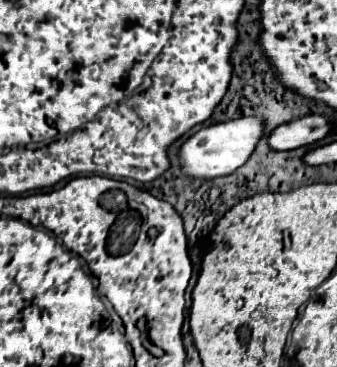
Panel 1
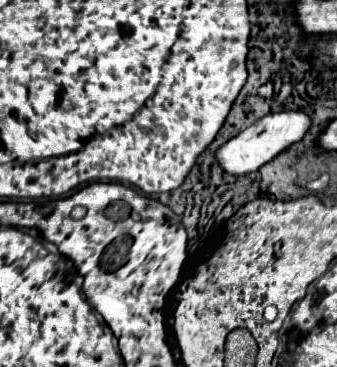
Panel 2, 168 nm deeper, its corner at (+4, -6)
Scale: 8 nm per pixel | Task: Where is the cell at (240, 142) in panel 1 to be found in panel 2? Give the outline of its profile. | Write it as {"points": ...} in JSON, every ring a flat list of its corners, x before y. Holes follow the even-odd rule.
{"points":[[304,112,268,114,268,116,260,118,260,120,256,120,252,126,238,132,234,138,226,140,214,152,214,160,226,174,232,174,232,176,242,176,242,174,256,172,262,164,270,162,278,152,286,150,294,142,300,142,304,138,308,126,310,126,310,118]]}

